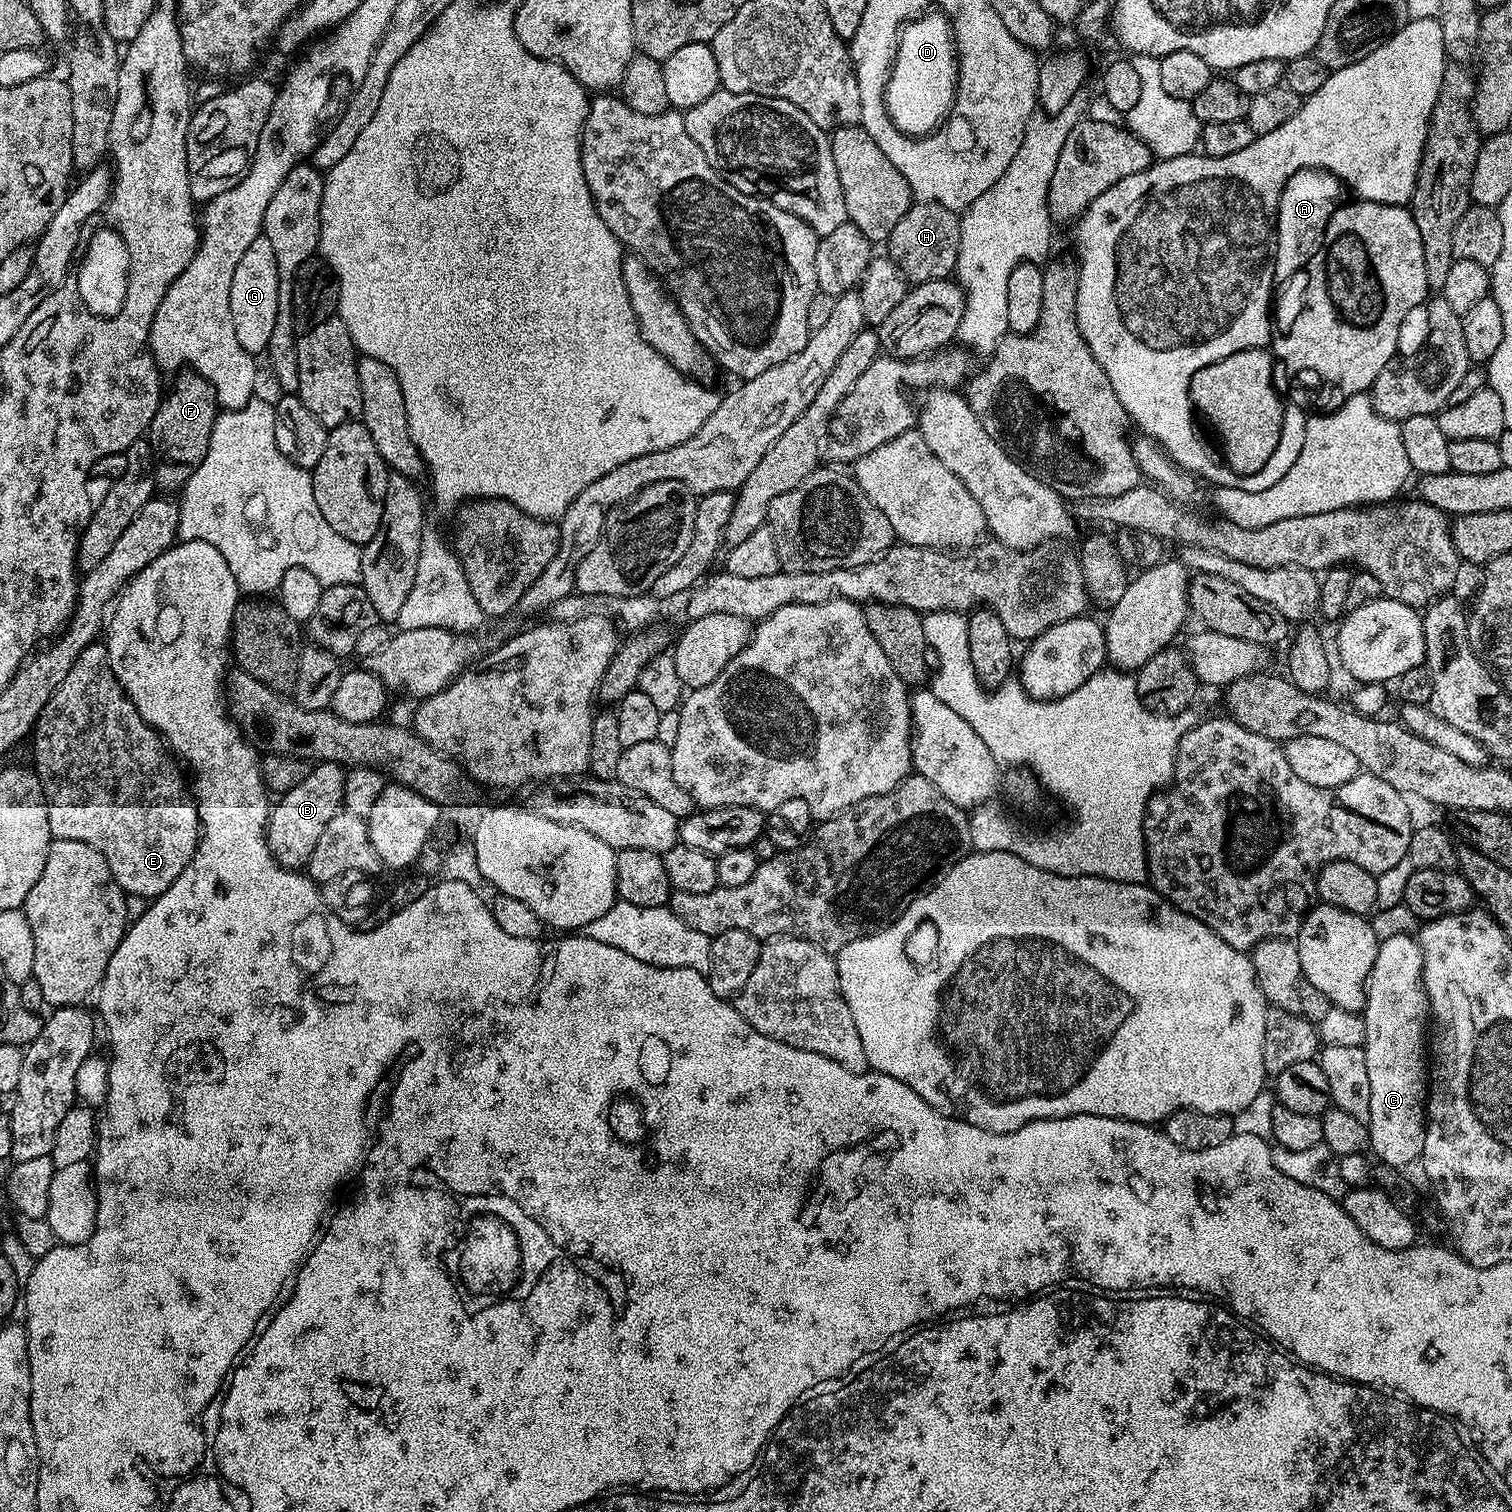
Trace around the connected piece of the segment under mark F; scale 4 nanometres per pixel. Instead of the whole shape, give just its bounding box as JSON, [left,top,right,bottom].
[146,370,218,494]

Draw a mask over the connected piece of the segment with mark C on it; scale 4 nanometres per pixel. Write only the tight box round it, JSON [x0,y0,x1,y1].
[1363,936,1430,1170]

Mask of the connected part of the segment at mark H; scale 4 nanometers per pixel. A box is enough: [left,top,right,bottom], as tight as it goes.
[886,202,960,285]

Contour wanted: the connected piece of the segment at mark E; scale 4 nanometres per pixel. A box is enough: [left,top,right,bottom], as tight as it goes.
[30,642,200,898]

